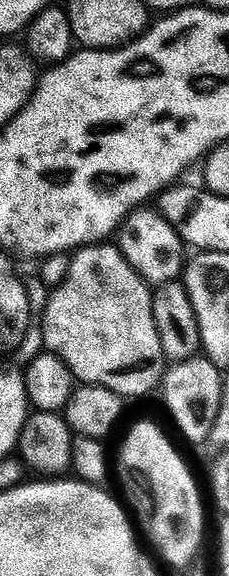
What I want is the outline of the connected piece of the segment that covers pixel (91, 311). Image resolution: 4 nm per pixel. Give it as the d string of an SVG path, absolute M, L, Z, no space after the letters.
M95 244L81 247L70 258L64 284L49 291L42 323L42 344L74 373L79 383L103 386L122 395L123 399L142 398L161 387L168 363L164 348L160 348L160 332L154 319L154 296L151 287L128 264L117 245Z

